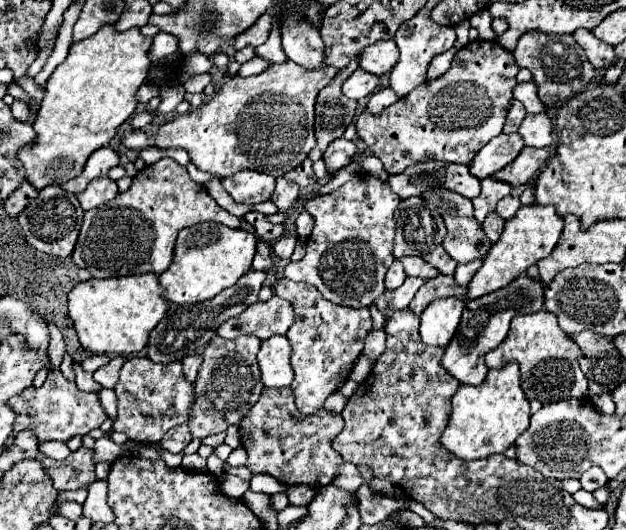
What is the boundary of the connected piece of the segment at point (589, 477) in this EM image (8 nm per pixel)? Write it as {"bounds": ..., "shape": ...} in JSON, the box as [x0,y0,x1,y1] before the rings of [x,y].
{"bounds":[578,467,608,491],"shape":[[[590,467],[588,471],[584,471],[584,475],[578,481],[582,483],[582,489],[596,491],[598,487],[604,487],[608,483],[608,477],[600,467]]]}

